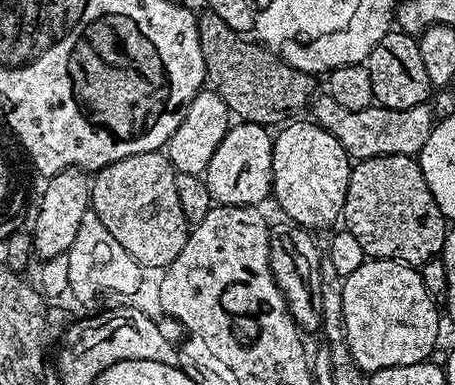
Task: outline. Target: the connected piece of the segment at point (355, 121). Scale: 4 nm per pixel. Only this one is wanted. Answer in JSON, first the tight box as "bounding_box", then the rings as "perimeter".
{"bounding_box":[309,93,437,161],"perimeter":[[[326,93],[320,95],[309,107],[309,110],[311,109],[315,114],[312,115],[314,122],[329,133],[333,133],[333,137],[337,137],[337,141],[341,141],[348,156],[355,161],[382,155],[418,156],[425,141],[429,141],[431,131],[437,122],[436,116],[427,103],[413,105],[413,109],[389,109],[378,105],[372,105],[365,109],[345,109],[345,105],[333,101],[331,95]]]}

